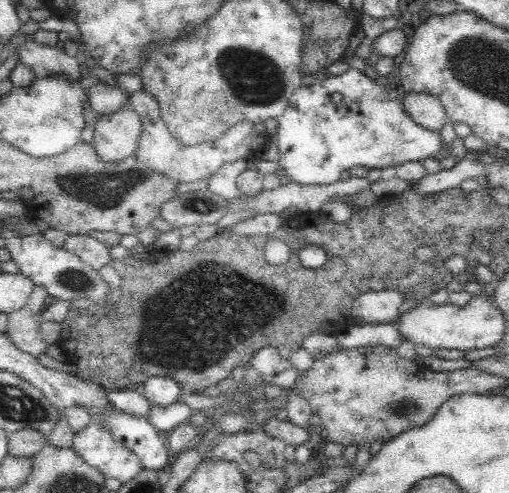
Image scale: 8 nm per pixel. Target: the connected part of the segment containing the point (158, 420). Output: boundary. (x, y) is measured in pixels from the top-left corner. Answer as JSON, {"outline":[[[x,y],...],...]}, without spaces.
{"outline":[[[180,400],[172,405],[166,405],[166,407],[149,404],[146,419],[160,433],[167,433],[186,423],[194,413],[195,411],[188,404]]]}

